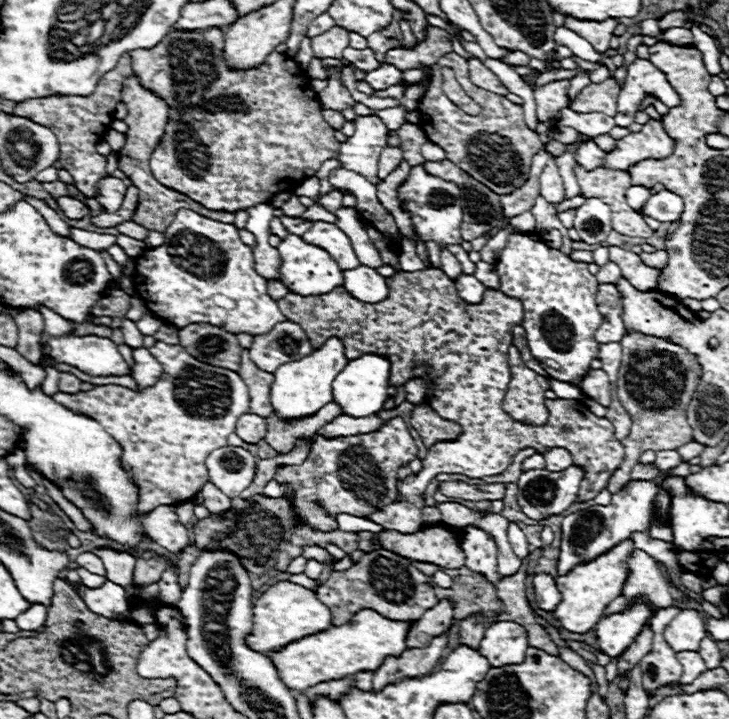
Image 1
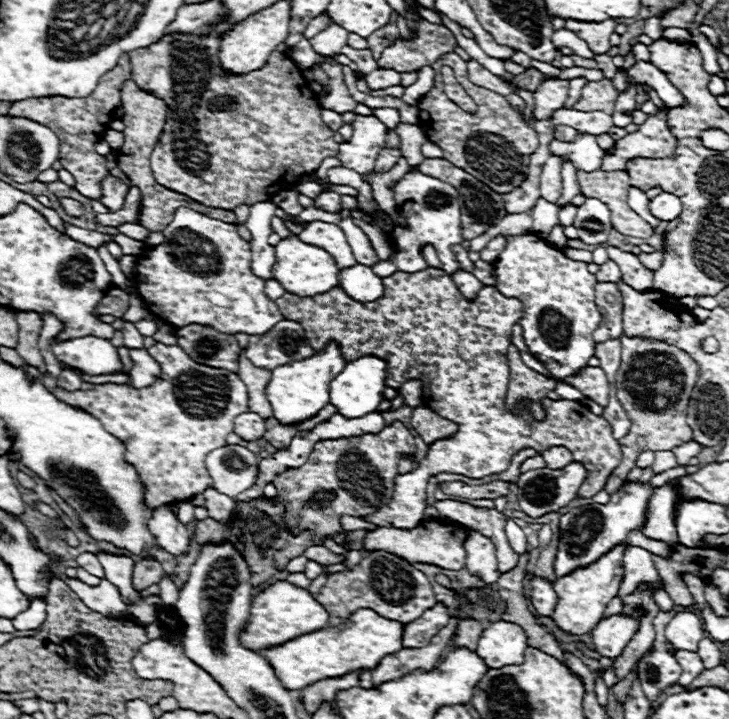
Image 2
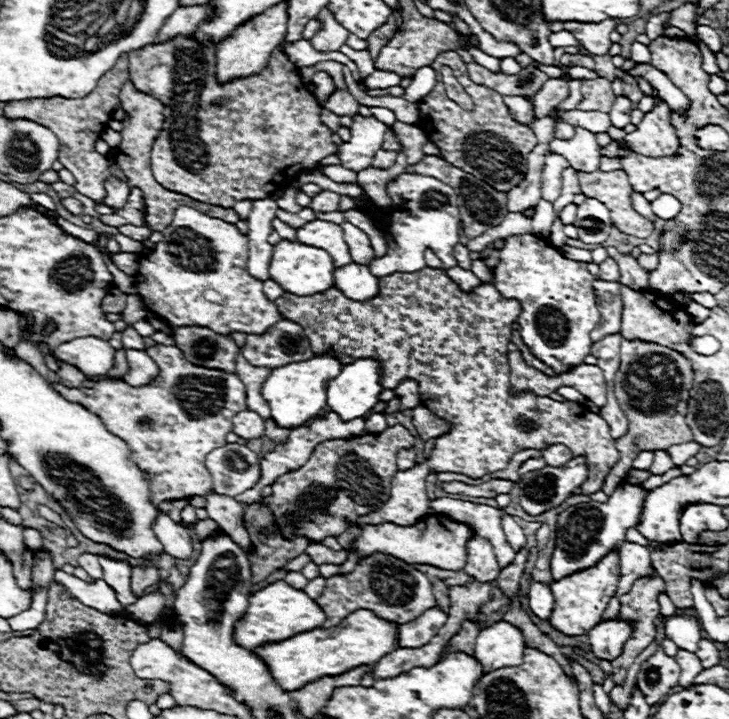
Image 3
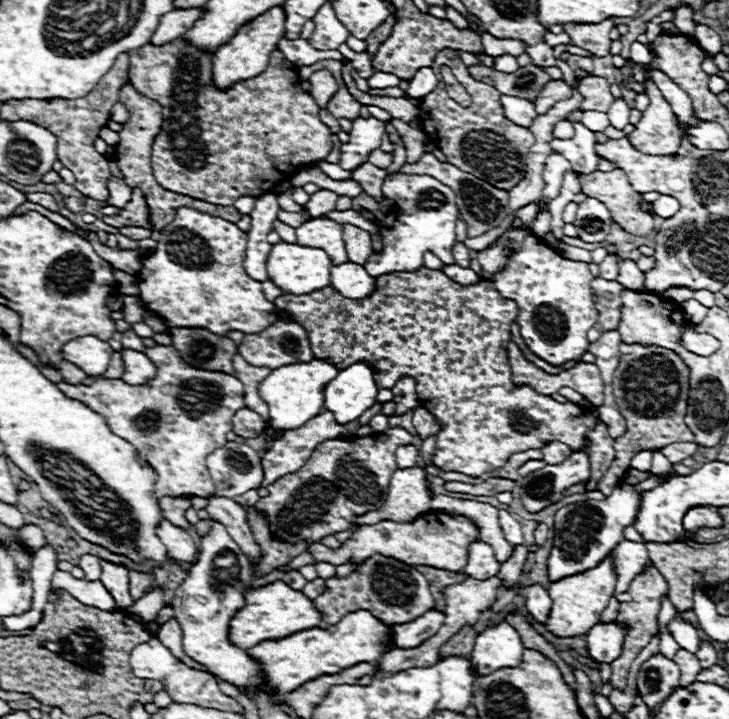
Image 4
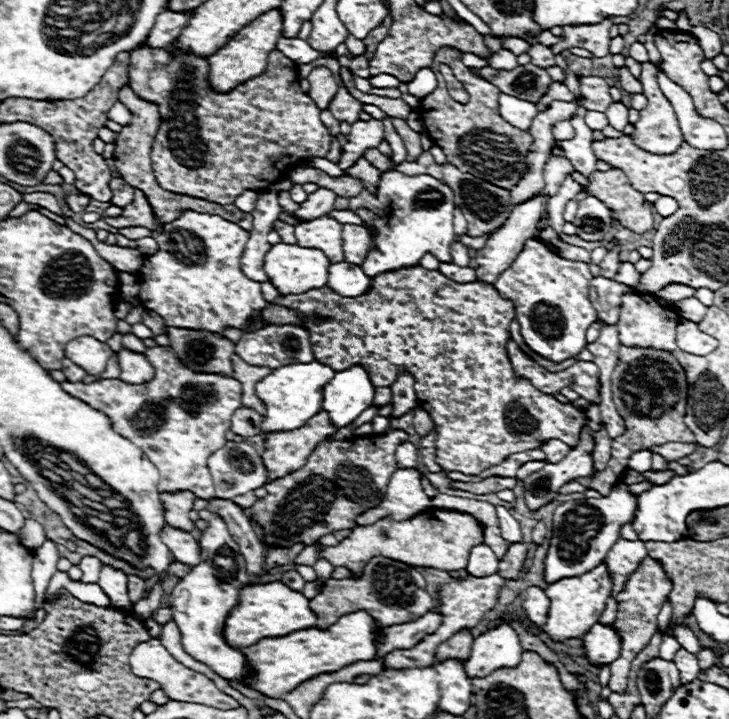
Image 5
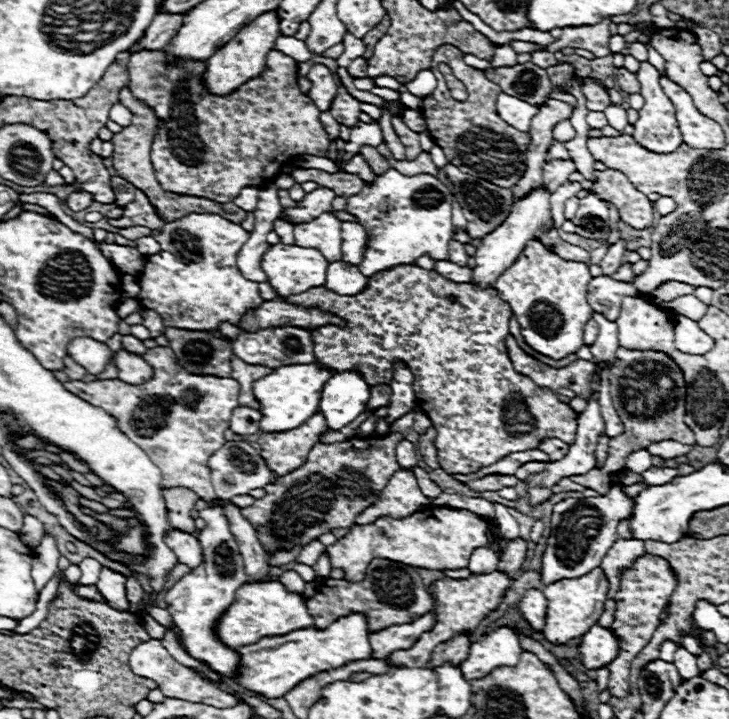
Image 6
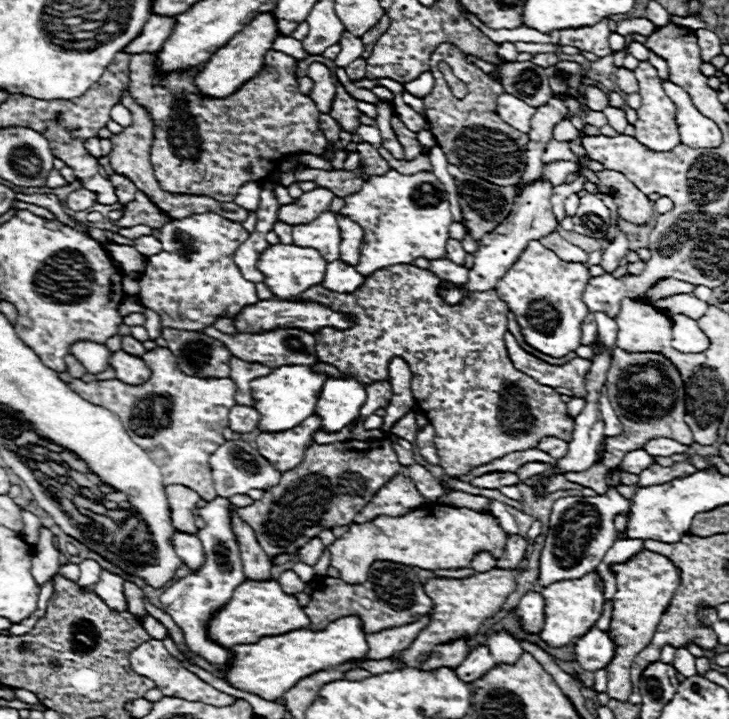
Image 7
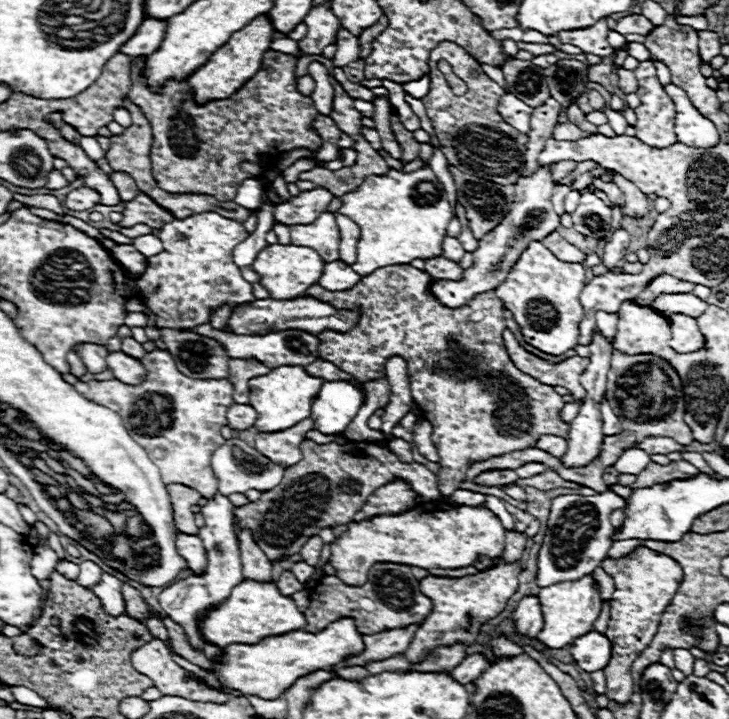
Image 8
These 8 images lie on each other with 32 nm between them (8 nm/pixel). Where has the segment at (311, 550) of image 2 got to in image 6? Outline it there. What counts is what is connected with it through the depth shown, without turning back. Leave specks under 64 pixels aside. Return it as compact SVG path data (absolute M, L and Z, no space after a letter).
M430 504L406 518L382 516L372 524L354 524L350 534L332 546L326 546L326 554L332 568L344 570L344 578L350 582L364 580L366 566L372 562L372 558L388 558L426 570L460 570L468 566L472 550L480 546L492 548L488 530L490 522L478 514L472 514L470 510L452 510Z

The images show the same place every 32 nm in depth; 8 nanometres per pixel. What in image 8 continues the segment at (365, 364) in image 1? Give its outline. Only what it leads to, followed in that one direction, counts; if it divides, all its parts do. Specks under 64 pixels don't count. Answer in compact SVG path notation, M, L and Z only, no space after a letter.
M324 382L312 404L314 428L322 434L340 434L362 406L362 394L348 382Z

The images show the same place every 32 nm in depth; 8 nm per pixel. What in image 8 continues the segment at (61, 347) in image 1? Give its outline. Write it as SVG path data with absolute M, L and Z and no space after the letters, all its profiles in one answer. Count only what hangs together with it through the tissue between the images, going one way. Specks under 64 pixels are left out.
M86 342L86 344L78 344L76 348L78 348L78 352L82 356L82 362L88 368L88 372L98 374L98 372L106 370L106 354L108 354L108 350L104 346Z

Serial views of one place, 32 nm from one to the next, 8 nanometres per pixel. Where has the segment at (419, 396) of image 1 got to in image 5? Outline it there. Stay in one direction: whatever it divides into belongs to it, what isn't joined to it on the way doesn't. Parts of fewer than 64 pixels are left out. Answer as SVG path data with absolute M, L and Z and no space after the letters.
M400 372L396 382L392 384L392 414L390 418L398 418L418 406L414 394L414 378L408 372Z

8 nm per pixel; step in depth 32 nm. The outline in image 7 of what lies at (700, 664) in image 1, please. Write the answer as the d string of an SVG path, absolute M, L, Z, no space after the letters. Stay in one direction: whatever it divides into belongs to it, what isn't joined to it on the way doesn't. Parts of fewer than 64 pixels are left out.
M676 648L674 654L674 668L682 674L682 676L696 676L696 658L686 650L686 648Z

